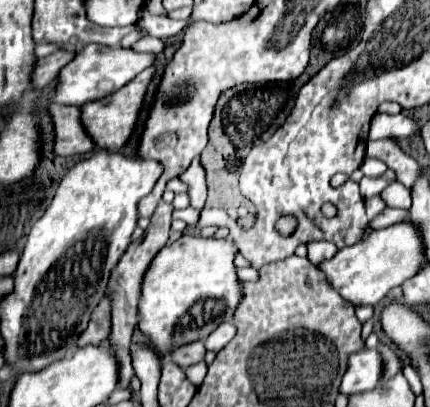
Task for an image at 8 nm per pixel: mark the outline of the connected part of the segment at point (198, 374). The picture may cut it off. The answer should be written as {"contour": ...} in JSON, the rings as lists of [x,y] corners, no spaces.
{"contour":[[[201,360],[201,362],[193,364],[193,366],[189,366],[189,368],[185,370],[185,374],[187,374],[187,378],[189,378],[195,386],[199,386],[199,384],[203,382],[205,374],[207,374],[207,364],[205,364],[205,360]]]}

